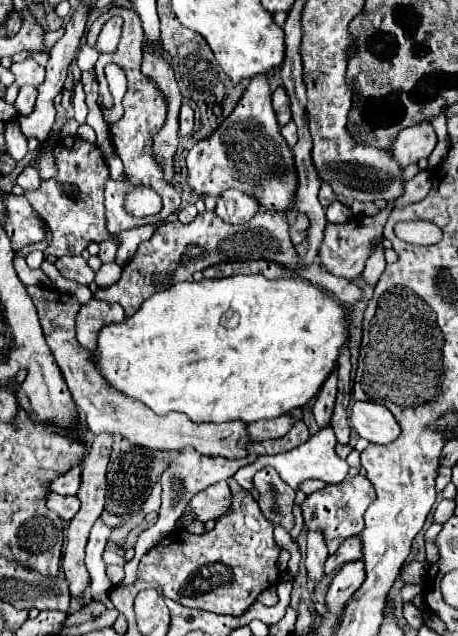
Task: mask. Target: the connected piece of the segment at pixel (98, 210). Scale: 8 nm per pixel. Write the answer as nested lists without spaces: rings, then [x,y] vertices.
[[[74,136],[62,138],[54,148],[54,156],[58,160],[58,174],[52,180],[42,182],[38,190],[26,192],[26,198],[32,208],[48,222],[52,232],[52,242],[44,254],[56,258],[80,256],[90,242],[100,244],[102,240],[110,238],[104,212],[104,182],[110,178],[110,172],[98,146]]]

